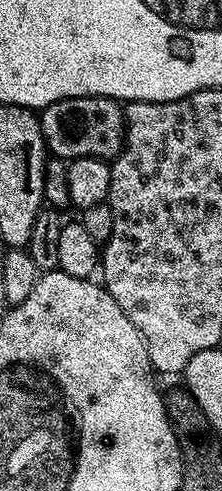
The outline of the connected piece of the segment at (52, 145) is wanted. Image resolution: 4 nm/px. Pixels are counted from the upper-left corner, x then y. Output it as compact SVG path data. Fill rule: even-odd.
M81 97L57 101L42 108L41 122L48 152L64 161L85 157L111 161L125 146L127 121L123 117L123 107L114 99Z

